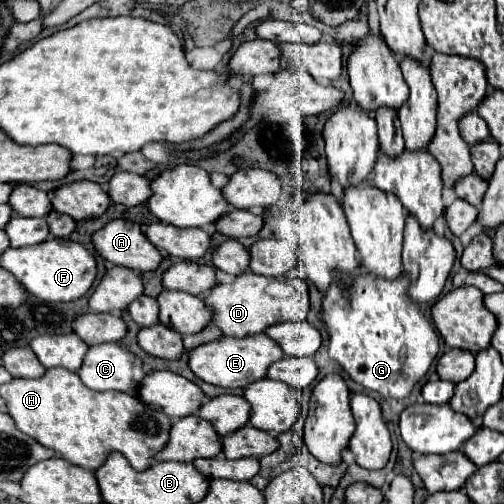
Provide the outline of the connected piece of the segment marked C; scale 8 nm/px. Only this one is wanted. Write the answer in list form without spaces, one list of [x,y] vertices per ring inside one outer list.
[[[102,343],[88,349],[78,375],[94,391],[132,393],[138,389],[146,371],[142,361],[122,345]]]

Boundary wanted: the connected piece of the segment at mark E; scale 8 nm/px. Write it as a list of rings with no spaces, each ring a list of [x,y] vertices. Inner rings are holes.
[[[260,333],[254,337],[244,337],[244,339],[220,337],[218,341],[200,345],[194,351],[190,351],[188,365],[190,365],[192,373],[206,383],[212,383],[218,387],[230,387],[230,389],[236,389],[236,387],[244,389],[246,385],[266,377],[268,367],[274,361],[280,361],[280,357],[284,357],[284,351],[280,349],[280,345],[276,345],[276,341],[272,341],[270,337]]]

